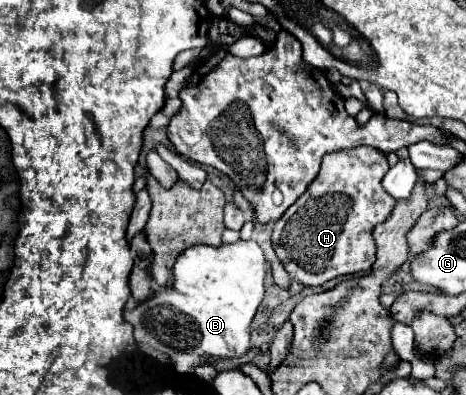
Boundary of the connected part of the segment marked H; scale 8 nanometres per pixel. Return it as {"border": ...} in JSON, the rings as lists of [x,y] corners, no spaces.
{"border":[[[347,149],[323,157],[317,177],[273,227],[273,249],[289,277],[319,287],[333,277],[373,267],[373,229],[385,223],[395,207],[381,187],[387,169],[387,157],[375,149]]]}

